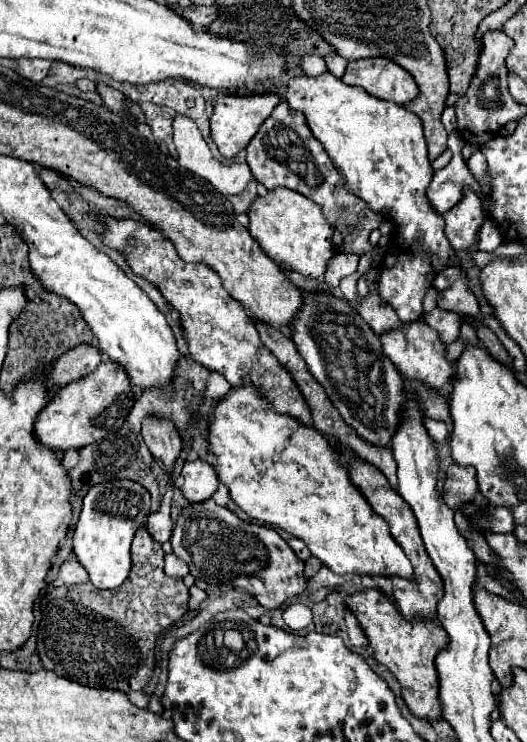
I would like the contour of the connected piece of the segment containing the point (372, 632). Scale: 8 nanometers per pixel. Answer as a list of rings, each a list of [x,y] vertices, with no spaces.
[[[361,590],[345,598],[347,608],[357,618],[363,628],[369,646],[373,648],[373,658],[385,664],[401,684],[401,698],[407,708],[421,720],[439,720],[441,718],[441,702],[439,702],[439,678],[435,672],[435,656],[439,650],[447,646],[447,632],[431,618],[415,616],[413,620],[405,620],[395,604],[381,594],[379,590]]]

